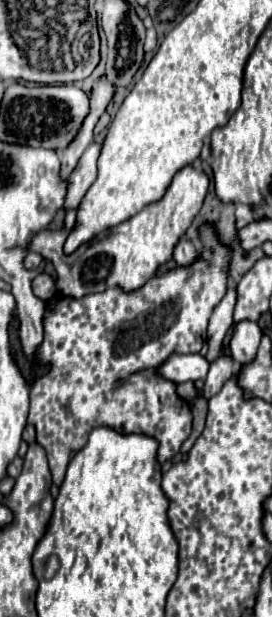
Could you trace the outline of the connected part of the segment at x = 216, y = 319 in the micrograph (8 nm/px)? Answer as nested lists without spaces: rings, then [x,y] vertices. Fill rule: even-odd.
[[[230,279],[230,289],[226,293],[226,297],[218,303],[218,307],[214,309],[212,317],[210,317],[210,325],[208,325],[208,361],[214,361],[220,353],[222,353],[222,341],[228,333],[228,329],[232,327],[232,317],[234,317],[234,307],[236,307],[236,281]]]

